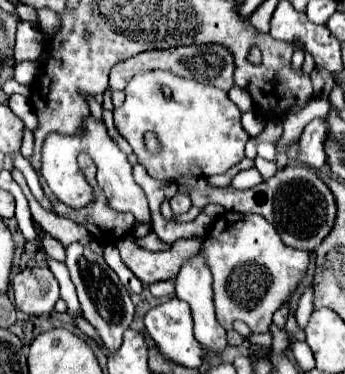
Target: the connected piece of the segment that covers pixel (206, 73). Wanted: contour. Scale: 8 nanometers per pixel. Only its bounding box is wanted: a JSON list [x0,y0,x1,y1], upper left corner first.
[109,44,235,92]

